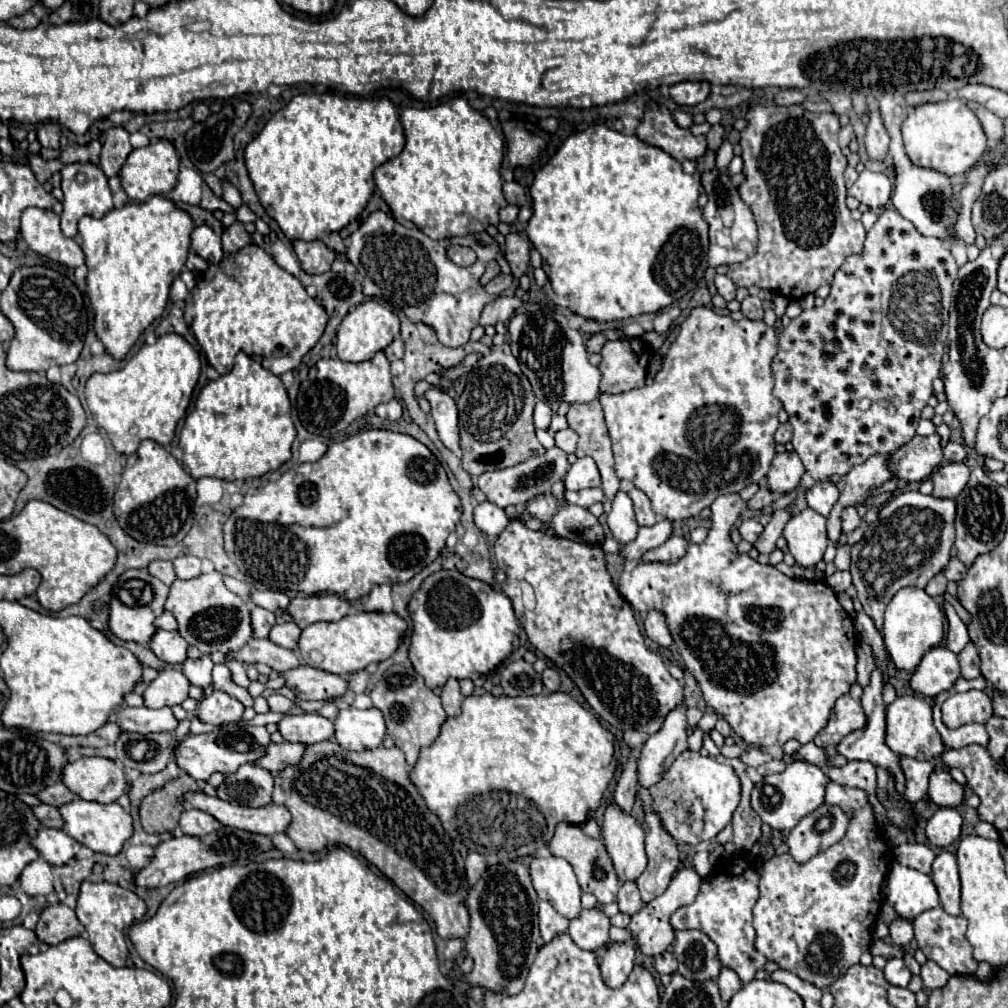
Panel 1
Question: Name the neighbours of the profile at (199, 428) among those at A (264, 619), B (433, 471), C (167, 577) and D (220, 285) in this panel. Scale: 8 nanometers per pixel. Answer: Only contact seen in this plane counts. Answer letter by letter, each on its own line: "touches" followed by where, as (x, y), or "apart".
A: apart
B: touches (273, 469)
C: apart
D: touches (253, 359)

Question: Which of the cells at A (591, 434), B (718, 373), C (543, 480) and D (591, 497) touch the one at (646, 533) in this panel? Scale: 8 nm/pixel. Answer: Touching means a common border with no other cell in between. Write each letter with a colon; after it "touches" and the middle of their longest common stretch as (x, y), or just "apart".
A: apart
B: touches (669, 519)
C: apart
D: apart

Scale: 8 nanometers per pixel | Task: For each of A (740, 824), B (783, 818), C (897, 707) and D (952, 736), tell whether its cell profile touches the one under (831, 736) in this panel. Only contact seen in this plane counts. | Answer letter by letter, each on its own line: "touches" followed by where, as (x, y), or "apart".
A: apart
B: apart
C: apart
D: apart

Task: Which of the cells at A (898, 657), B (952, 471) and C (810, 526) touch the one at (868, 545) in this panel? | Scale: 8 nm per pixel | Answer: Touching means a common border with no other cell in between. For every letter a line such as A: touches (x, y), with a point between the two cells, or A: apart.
A: touches (888, 603)
B: touches (942, 497)
C: apart

